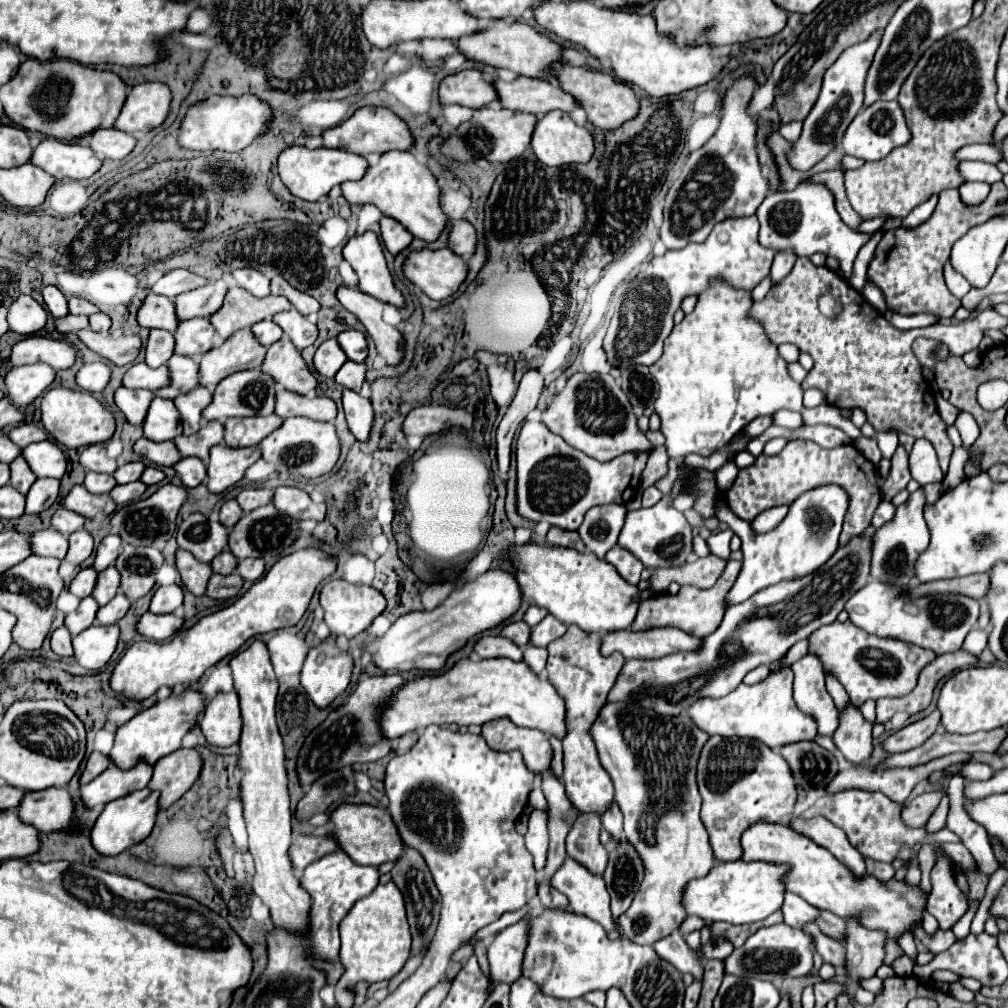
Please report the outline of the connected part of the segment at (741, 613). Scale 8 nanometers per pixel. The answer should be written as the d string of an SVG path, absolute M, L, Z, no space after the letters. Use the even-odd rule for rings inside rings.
M859 534L851 538L811 576L783 580L783 584L763 588L751 600L729 606L721 626L703 640L701 650L677 652L659 660L627 660L609 692L609 700L635 700L643 702L645 708L655 708L659 714L677 716L701 696L719 698L735 690L749 670L779 660L795 642L809 638L815 628L831 624L845 608L845 602L869 582L871 536Z

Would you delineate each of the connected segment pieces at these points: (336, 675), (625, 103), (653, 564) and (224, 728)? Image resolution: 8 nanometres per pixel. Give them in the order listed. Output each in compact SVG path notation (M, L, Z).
M327 640L313 648L301 670L301 686L317 708L327 708L349 686L353 670L351 654Z
M557 64L557 68L553 68L553 76L567 92L571 92L579 100L579 104L587 112L589 122L601 130L615 130L639 114L639 98L633 88L623 82L617 82L605 72L589 72L579 66Z
M679 470L679 480L673 488L673 492L669 496L665 496L659 504L651 506L651 508L641 508L635 512L627 514L625 526L619 534L619 546L627 548L631 554L635 554L645 568L673 568L673 566L683 566L689 556L693 554L693 534L691 534L691 526L685 520L685 516L679 510L673 510L669 504L671 500L681 494L683 488L683 478L685 472Z
M219 692L205 708L199 726L211 746L233 746L239 742L243 720L237 692Z

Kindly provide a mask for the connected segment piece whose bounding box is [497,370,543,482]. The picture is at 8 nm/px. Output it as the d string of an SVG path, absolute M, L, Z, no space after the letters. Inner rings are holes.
M529 370L523 376L511 406L507 408L503 420L497 428L497 464L499 464L501 478L505 482L507 482L507 472L509 472L509 464L511 464L513 436L521 428L525 416L537 406L541 390L543 390L543 376L537 370Z

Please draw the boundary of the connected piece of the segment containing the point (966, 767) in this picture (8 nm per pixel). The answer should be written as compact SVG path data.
M967 762L955 774L963 776L965 784L969 784L969 780L987 780L987 778L991 778L993 776L993 768L987 766L987 764L981 764L981 762Z

